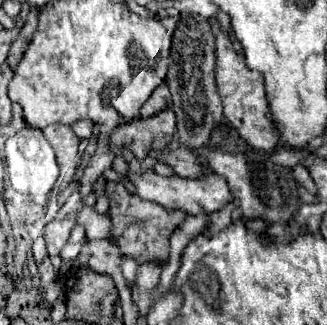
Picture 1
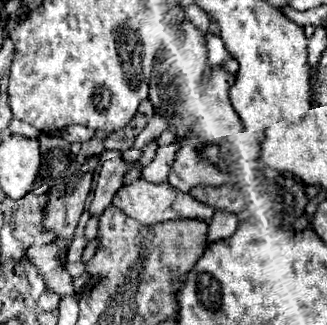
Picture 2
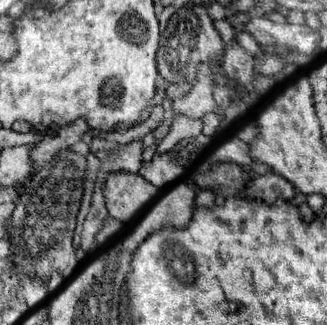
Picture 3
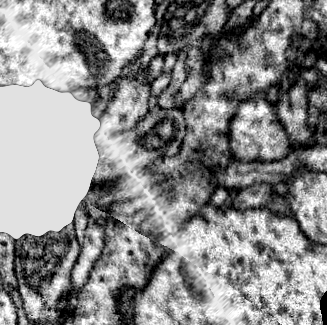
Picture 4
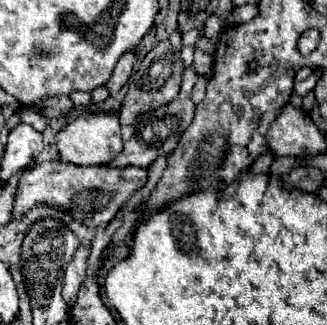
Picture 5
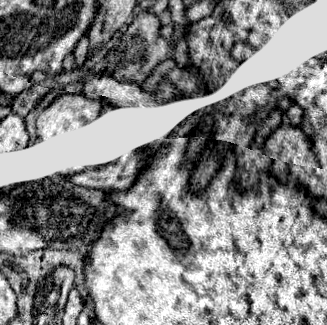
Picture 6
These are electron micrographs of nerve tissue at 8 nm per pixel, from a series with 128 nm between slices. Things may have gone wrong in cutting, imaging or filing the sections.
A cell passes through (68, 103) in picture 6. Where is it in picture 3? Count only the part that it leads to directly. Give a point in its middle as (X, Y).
(132, 199)

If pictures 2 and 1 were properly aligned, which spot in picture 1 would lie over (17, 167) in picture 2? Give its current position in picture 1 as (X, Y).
(19, 160)

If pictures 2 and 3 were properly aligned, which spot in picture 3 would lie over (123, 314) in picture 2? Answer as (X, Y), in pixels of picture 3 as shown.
(100, 300)

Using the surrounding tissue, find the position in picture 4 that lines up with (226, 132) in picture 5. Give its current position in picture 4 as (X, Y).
(206, 141)

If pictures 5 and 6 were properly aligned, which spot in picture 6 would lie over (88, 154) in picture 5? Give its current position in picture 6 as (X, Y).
(91, 177)

